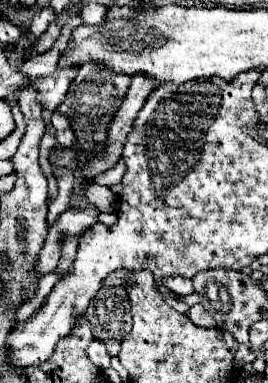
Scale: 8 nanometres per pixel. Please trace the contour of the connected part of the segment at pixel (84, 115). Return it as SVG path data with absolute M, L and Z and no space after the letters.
M88 62L78 68L78 76L72 80L66 100L56 108L56 112L60 112L62 116L68 118L68 122L74 130L74 136L76 136L80 156L92 158L92 156L100 154L100 148L106 146L108 128L112 124L114 114L120 108L120 102L124 100L124 96L128 92L130 80L132 80L132 76L116 74L110 68L96 64L96 62Z

